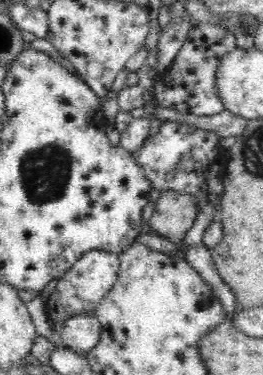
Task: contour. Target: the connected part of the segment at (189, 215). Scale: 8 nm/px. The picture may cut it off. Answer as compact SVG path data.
M165 191L156 201L156 208L148 224L158 235L179 244L195 221L197 204L192 195Z

